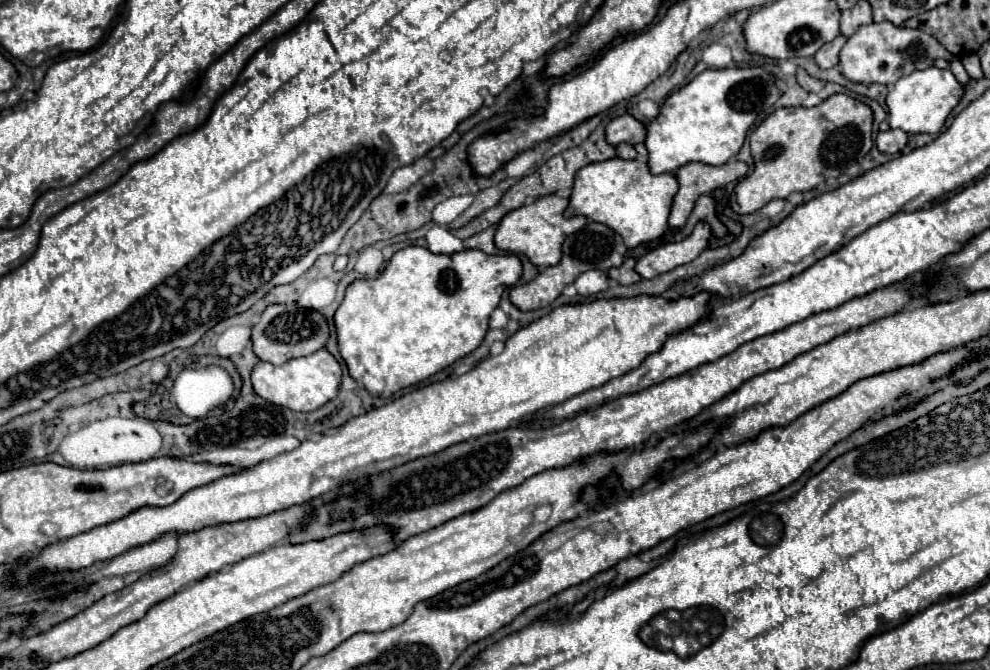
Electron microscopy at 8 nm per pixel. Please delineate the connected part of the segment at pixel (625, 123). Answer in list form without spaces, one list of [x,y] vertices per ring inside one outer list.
[[[625,113],[607,125],[607,141],[611,145],[619,145],[623,141],[637,145],[637,143],[643,143],[645,137],[647,137],[645,123],[635,119],[631,113]]]

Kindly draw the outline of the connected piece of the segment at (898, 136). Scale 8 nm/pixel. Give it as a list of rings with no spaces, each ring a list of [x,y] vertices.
[[[889,129],[885,133],[879,133],[875,143],[881,153],[899,153],[907,145],[907,139],[909,139],[909,135],[905,131]]]

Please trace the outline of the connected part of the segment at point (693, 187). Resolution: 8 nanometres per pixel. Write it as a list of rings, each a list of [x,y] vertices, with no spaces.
[[[731,159],[725,165],[713,167],[705,163],[687,163],[683,165],[675,177],[679,181],[679,191],[673,199],[671,215],[669,215],[669,225],[671,227],[683,227],[691,215],[691,209],[695,207],[695,201],[711,193],[727,183],[733,183],[741,177],[747,175],[749,165],[739,159]]]

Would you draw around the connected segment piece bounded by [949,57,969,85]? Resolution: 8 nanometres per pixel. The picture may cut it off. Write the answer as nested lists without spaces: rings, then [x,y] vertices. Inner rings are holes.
[[[955,57],[951,63],[951,71],[953,71],[953,75],[955,75],[955,79],[961,83],[961,85],[965,85],[967,81],[969,81],[969,75],[967,75],[967,71],[965,71],[965,67],[963,67],[963,63],[959,61],[959,57]]]

